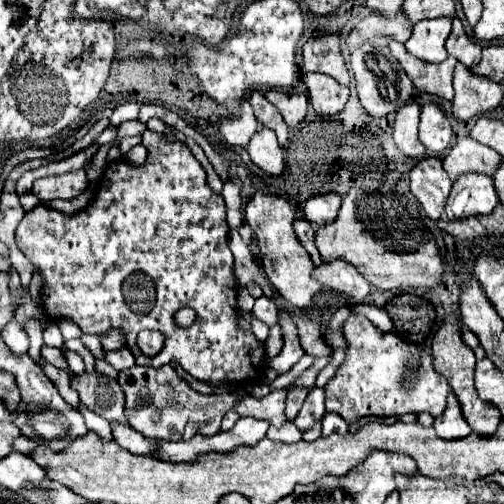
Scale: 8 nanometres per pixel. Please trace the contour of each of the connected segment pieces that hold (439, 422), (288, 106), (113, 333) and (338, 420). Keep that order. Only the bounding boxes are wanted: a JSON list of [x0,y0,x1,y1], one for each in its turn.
[[433,394,471,440],[265,90,307,128],[101,330,123,350],[321,414,347,438]]

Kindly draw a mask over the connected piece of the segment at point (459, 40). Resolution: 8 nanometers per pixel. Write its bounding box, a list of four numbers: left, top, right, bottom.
[445,18,481,68]

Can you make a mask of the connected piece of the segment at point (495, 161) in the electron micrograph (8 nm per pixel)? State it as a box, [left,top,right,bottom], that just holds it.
[443,138,501,180]

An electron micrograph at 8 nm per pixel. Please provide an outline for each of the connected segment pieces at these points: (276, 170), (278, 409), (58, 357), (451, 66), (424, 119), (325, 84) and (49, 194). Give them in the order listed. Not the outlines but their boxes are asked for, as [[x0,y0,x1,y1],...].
[[247,126,283,176],[235,390,287,426],[41,344,69,370],[389,42,457,102],[419,104,451,154],[305,74,349,118],[33,170,87,200]]

